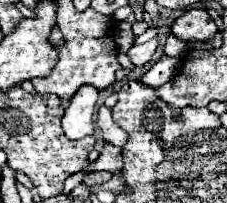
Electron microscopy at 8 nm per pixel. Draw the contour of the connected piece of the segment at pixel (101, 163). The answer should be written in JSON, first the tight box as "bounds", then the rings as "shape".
{"bounds":[88,142,122,172],"shape":[[[104,142],[100,146],[100,156],[90,162],[88,170],[108,170],[108,172],[120,172],[122,170],[122,156],[120,156],[120,148],[116,148],[110,142]]]}

